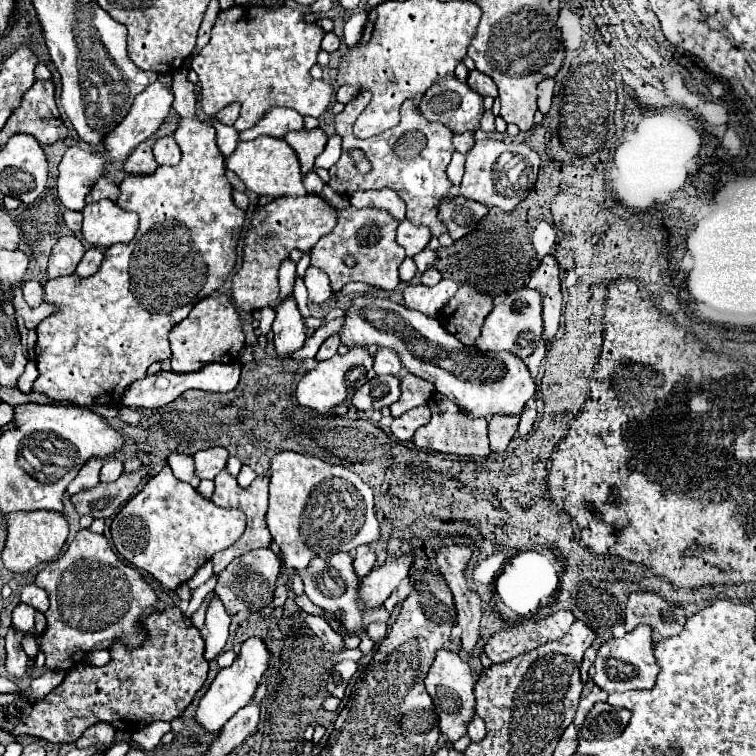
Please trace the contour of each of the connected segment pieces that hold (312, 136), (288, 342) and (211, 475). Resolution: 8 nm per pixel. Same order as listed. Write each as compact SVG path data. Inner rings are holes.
M322 128L316 130L298 130L298 132L286 132L284 140L294 148L294 152L298 154L300 166L302 166L302 174L308 174L314 168L314 160L316 156L320 156L326 148L326 134L322 132Z
M294 296L284 298L276 306L276 320L272 324L272 332L274 332L274 346L278 356L288 356L292 354L292 350L298 350L304 344L306 338L304 320L296 306Z
M226 448L200 450L194 454L194 462L196 462L196 476L198 478L214 480L226 468L228 450Z

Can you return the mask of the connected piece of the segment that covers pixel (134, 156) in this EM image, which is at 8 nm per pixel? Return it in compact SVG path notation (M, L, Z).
M142 142L124 162L126 174L152 174L156 168L158 164L152 156L152 146L148 142Z

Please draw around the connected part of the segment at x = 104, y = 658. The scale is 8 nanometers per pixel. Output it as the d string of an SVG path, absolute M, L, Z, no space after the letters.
M94 650L94 652L90 652L88 662L92 666L106 666L110 662L110 652L108 650Z

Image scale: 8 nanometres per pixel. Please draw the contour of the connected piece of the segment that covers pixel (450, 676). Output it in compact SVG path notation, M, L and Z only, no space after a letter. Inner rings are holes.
M438 650L424 684L438 710L440 732L448 736L448 742L456 742L460 736L466 734L466 726L474 716L474 678L468 662L464 662L452 650Z

